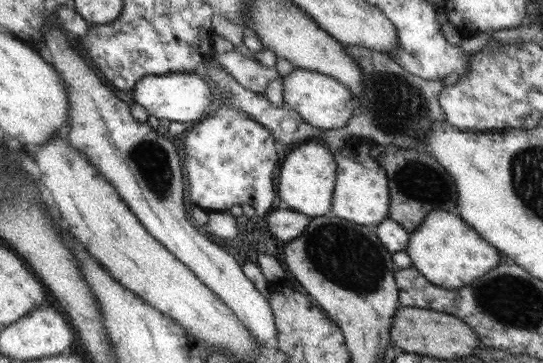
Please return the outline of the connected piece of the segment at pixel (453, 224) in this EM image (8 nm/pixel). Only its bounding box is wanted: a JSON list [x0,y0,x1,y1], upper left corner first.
[405,210,501,290]

